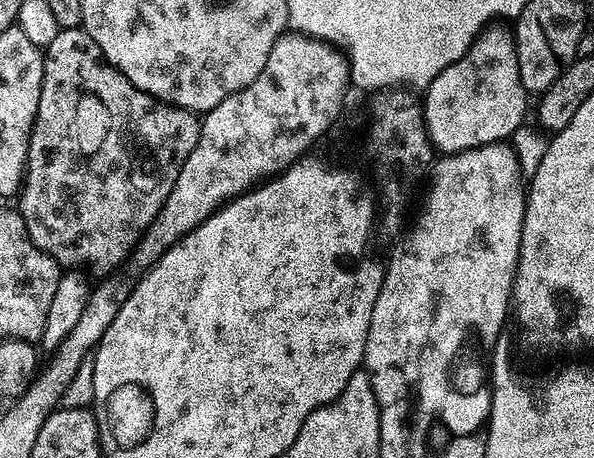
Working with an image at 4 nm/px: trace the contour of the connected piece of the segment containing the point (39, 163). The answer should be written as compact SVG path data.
M74 26L68 30L62 28L53 39L53 44L45 48L43 55L43 79L41 80L41 100L37 104L37 116L29 136L27 149L27 170L23 173L23 188L17 195L17 209L25 220L28 236L61 268L83 268L88 266L99 276L111 276L123 261L130 259L135 253L139 239L153 224L155 217L161 212L167 197L173 192L173 184L177 184L177 176L189 160L189 152L197 148L199 139L200 119L192 111L183 110L180 106L170 106L168 102L161 102L158 98L149 96L138 90L130 80L117 68L113 68L103 58L101 48L97 48L95 41L82 28Z

